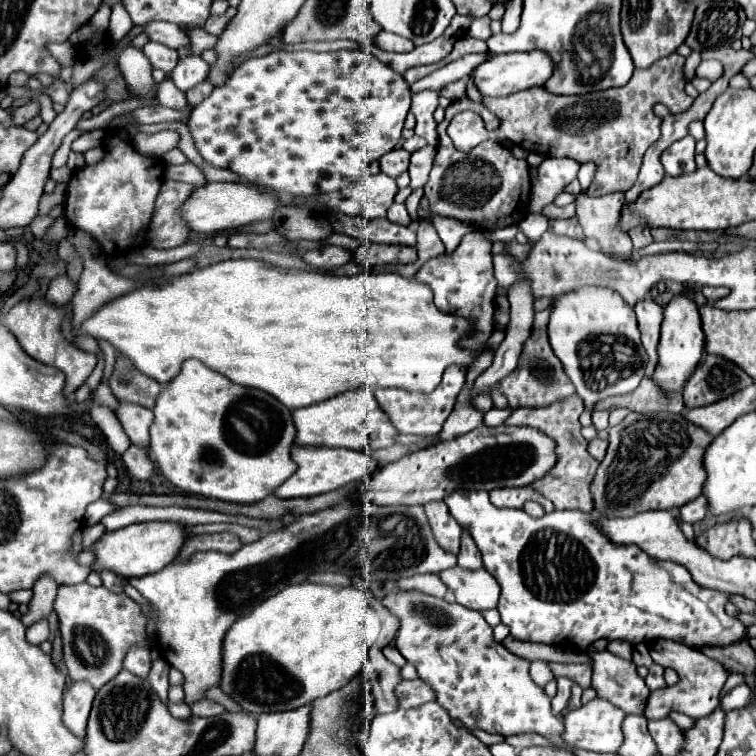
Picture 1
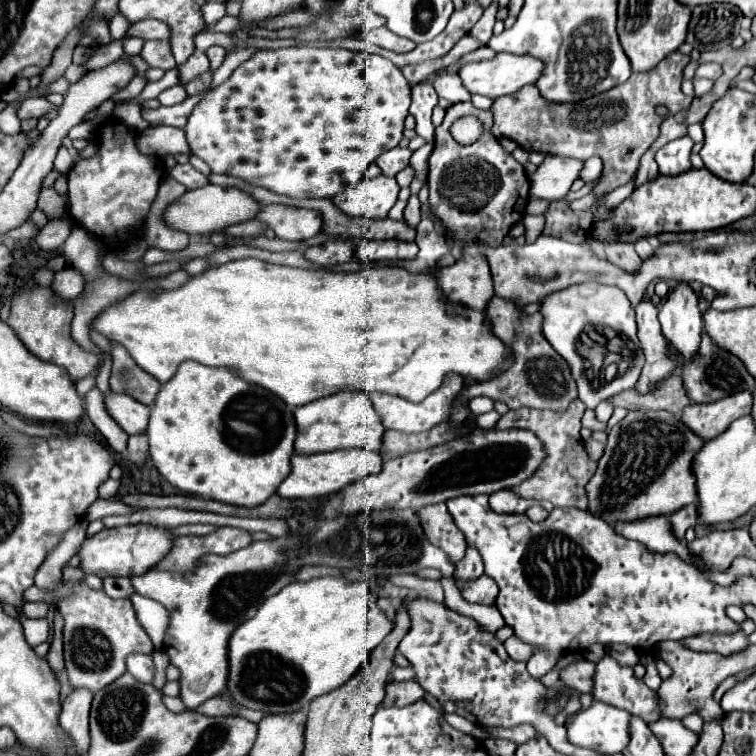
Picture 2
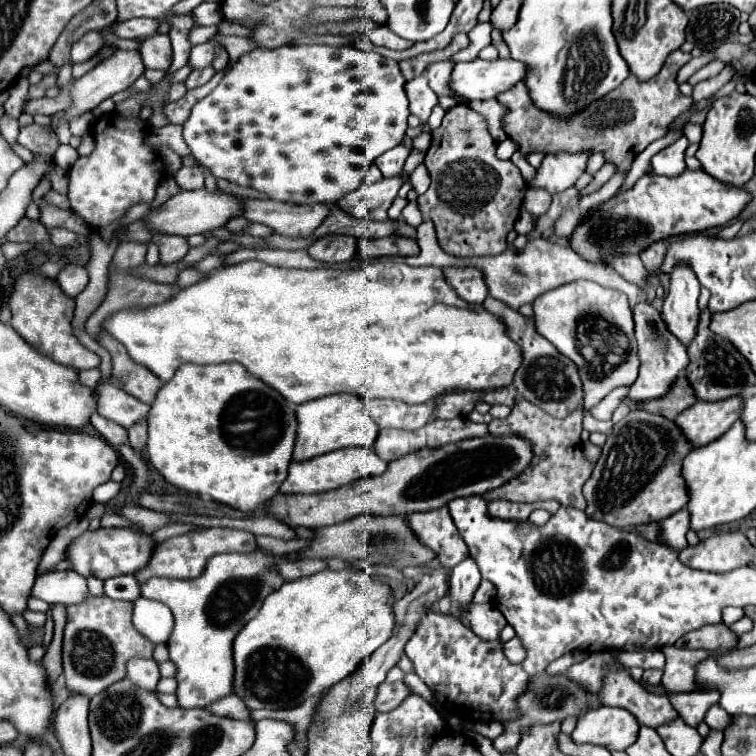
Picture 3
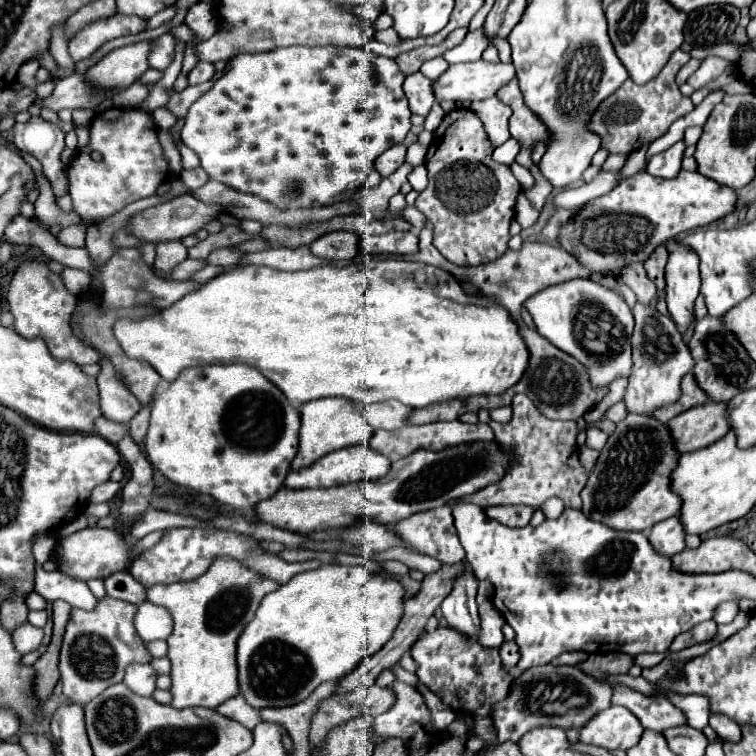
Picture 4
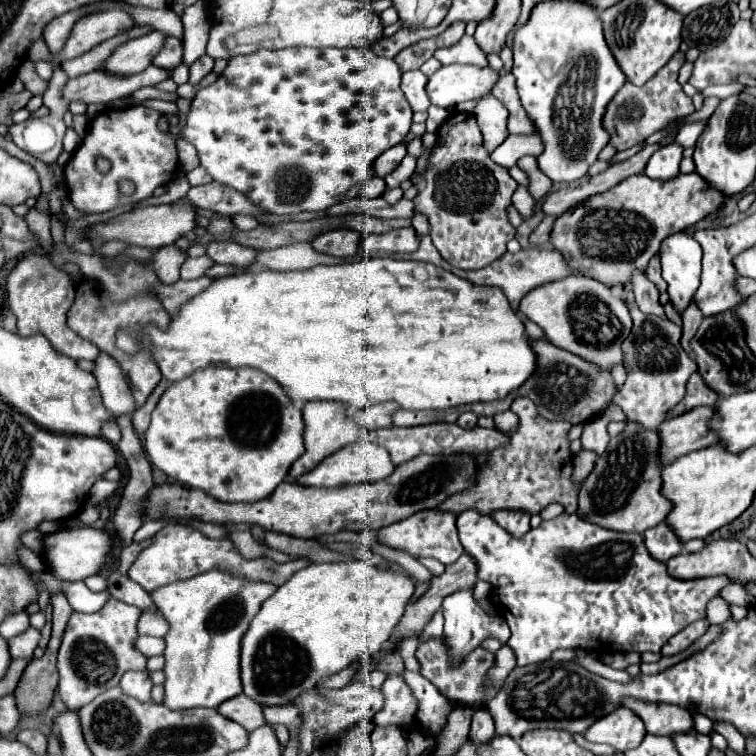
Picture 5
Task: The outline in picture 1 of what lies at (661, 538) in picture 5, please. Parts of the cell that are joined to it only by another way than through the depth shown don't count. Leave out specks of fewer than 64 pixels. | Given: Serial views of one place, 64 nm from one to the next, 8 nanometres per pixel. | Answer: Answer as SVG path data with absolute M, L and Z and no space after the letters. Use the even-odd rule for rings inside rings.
M698 496L680 508L680 518L684 522L692 522L692 524L696 520L702 520L706 514L708 514L708 502L704 502L704 496Z

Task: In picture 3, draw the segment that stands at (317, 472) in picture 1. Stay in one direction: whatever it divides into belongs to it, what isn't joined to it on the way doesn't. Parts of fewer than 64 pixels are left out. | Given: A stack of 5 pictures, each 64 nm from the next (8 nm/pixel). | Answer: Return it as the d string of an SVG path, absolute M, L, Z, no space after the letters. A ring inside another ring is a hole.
M344 448L344 450L334 450L322 456L316 456L308 462L292 462L288 478L282 482L280 492L282 494L318 494L318 492L328 492L336 490L340 486L346 486L350 482L362 480L366 476L378 476L386 470L386 462L374 454L374 450L368 448Z

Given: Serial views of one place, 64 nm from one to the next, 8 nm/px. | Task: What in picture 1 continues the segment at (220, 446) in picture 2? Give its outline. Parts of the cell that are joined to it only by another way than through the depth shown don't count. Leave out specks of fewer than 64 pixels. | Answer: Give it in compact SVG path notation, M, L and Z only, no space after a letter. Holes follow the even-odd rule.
M186 360L180 374L166 384L154 406L154 422L150 426L150 450L160 466L160 472L180 490L206 498L218 498L224 502L252 504L270 496L288 476L294 474L296 464L290 458L290 446L294 444L292 412L276 400L258 402L246 398L248 388L236 386L226 376L210 370L198 360Z

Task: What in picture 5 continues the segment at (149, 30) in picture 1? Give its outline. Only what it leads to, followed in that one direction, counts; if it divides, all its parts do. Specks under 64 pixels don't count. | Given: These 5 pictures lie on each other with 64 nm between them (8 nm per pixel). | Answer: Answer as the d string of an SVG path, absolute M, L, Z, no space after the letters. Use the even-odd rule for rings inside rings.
M108 10L92 14L80 22L74 24L72 34L62 50L60 56L54 56L54 60L60 64L70 58L78 58L86 52L90 52L94 46L102 44L108 38L114 38L130 28L134 28L136 22L128 12L122 10Z

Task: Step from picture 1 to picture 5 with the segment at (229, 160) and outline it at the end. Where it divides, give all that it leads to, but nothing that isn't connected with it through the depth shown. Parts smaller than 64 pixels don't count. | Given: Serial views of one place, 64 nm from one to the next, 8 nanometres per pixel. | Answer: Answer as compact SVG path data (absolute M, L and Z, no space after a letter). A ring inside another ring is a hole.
M284 48L284 50L258 50L248 56L236 56L228 60L226 70L218 76L218 80L206 88L202 88L192 104L186 118L186 126L182 130L182 136L186 142L190 142L198 150L200 164L208 170L208 174L220 182L226 184L246 196L250 196L252 202L256 202L260 208L264 208L270 214L298 214L298 212L324 212L330 206L342 202L344 198L352 198L360 194L362 184L368 180L368 176L374 172L374 160L386 152L390 146L396 146L404 142L406 134L410 132L412 124L412 110L408 106L408 100L404 98L400 90L400 78L402 72L398 64L390 58L382 58L372 54L372 50L340 50L340 48Z

